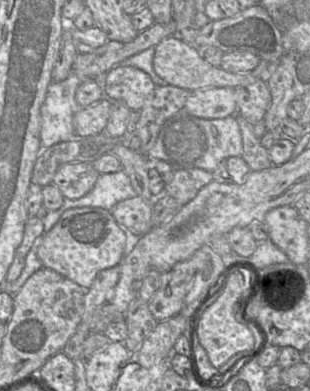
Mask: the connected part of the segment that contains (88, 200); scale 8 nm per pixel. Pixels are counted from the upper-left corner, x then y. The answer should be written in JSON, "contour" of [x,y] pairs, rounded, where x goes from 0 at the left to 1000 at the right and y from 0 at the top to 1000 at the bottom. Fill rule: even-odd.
{"contour":[[[400,435],[368,442],[323,442],[303,478],[252,509],[206,506],[184,537],[155,537],[135,560],[142,593],[155,593],[184,570],[203,542],[229,532],[323,529],[355,537],[387,514],[445,501]]]}

